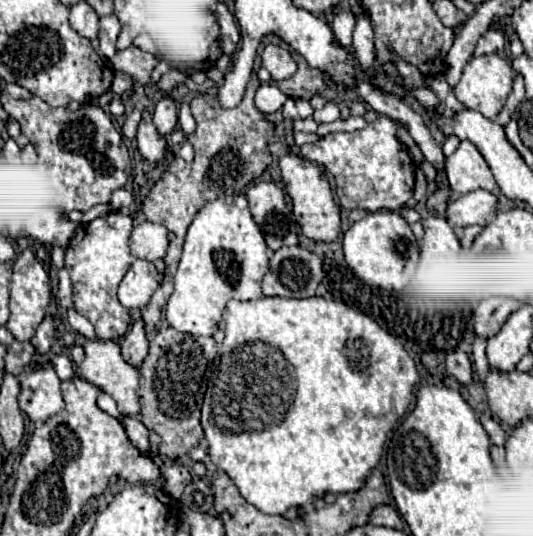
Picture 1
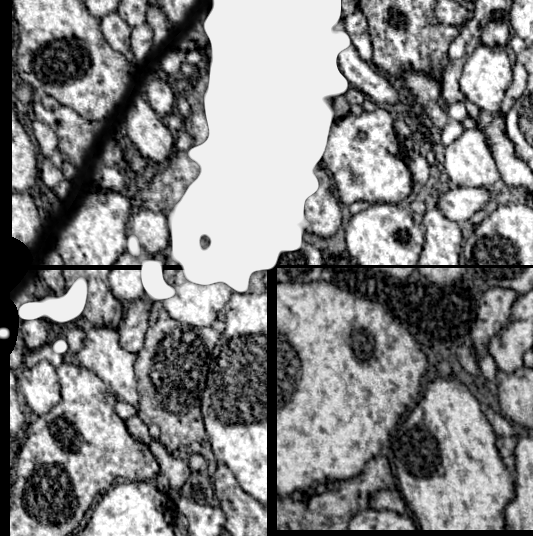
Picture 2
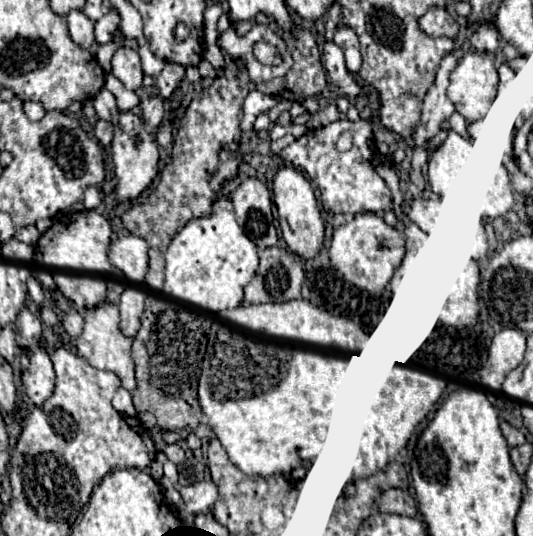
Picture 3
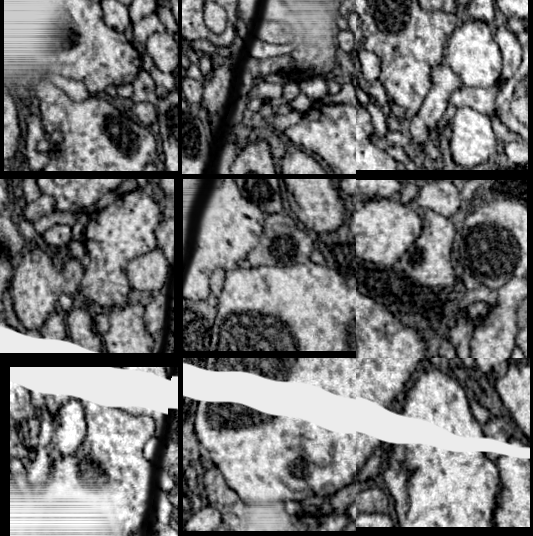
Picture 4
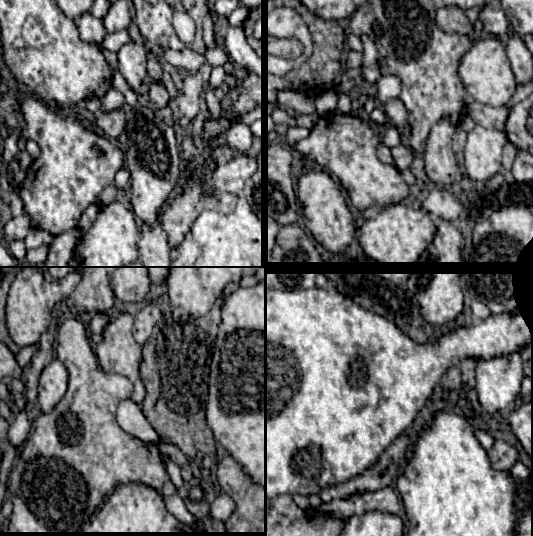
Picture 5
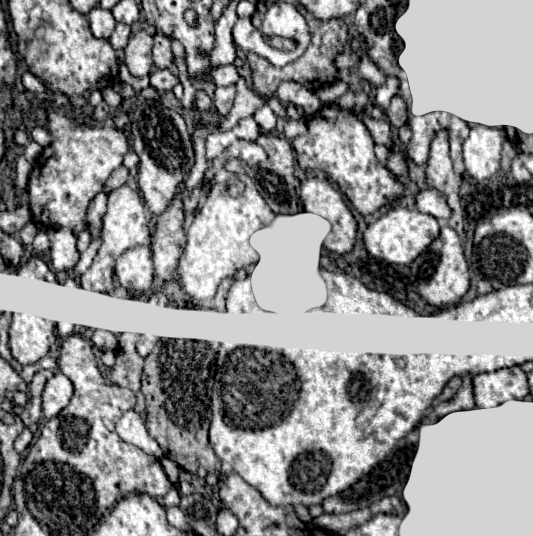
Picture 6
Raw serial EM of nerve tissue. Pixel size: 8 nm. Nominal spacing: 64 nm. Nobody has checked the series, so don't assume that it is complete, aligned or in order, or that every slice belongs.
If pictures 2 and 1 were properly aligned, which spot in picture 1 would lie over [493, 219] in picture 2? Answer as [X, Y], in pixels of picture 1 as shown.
[493, 226]

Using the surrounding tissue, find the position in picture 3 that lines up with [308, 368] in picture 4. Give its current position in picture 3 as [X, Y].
[305, 365]

